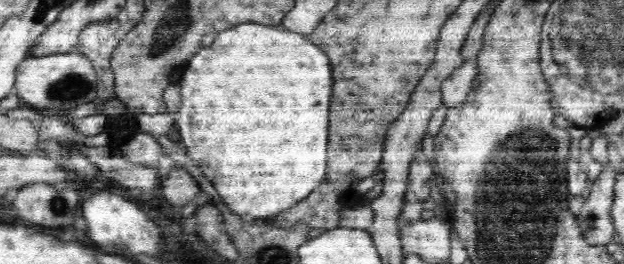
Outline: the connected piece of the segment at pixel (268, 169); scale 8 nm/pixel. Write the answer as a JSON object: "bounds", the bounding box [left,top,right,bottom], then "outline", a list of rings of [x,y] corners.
{"bounds":[175,22,332,220],"outline":[[[245,22],[213,35],[188,61],[190,66],[186,65],[180,82],[182,103],[175,116],[175,124],[178,126],[181,136],[180,145],[195,160],[198,168],[202,170],[202,174],[212,182],[228,208],[239,216],[250,214],[256,220],[264,220],[264,218],[271,218],[275,214],[281,213],[282,210],[294,206],[300,200],[304,200],[323,181],[327,171],[328,106],[330,106],[330,96],[332,96],[330,58],[316,44],[312,44],[311,35],[286,30],[282,24],[266,26],[262,23]]]}

